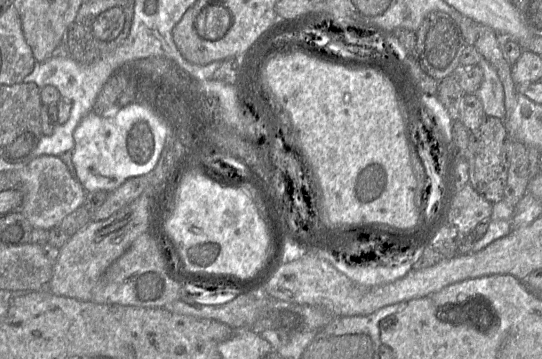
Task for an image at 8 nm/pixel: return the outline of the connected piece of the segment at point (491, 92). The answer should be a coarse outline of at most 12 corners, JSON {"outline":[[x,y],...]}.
{"outline":[[482,58],[483,81],[475,93],[486,116],[505,118],[504,89]]}

